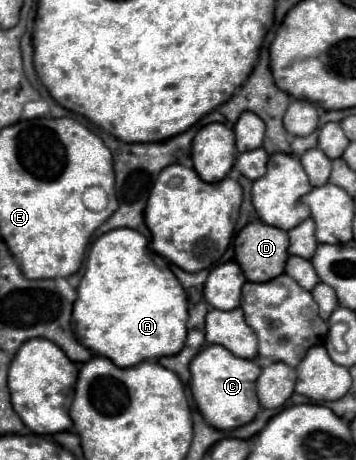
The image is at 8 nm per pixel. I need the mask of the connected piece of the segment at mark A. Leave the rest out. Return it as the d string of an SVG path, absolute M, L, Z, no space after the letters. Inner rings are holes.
M112 229L100 235L88 253L86 271L78 285L78 299L74 301L72 327L78 341L92 353L108 357L118 367L132 367L142 361L158 359L164 355L176 355L186 341L186 293L168 263L148 247L142 233L134 229Z

